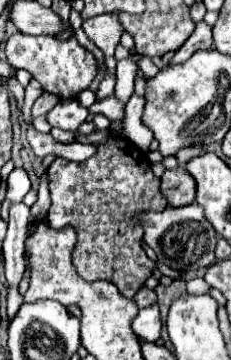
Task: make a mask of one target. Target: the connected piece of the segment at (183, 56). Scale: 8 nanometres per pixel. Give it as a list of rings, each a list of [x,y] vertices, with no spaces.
[[[204,21],[196,23],[196,29],[194,33],[188,37],[188,41],[174,53],[170,65],[178,65],[178,63],[184,63],[188,61],[196,51],[200,49],[212,49],[214,45],[214,39],[212,39],[212,27]]]

